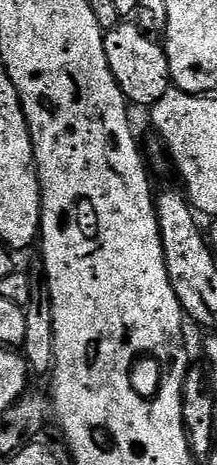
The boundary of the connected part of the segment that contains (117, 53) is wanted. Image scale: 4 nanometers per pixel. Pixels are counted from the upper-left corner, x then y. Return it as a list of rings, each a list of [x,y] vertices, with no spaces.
[[[123,20],[114,29],[105,30],[104,55],[127,102],[131,106],[152,107],[172,88],[166,50],[159,42],[157,45],[140,26],[130,21],[133,20]]]

